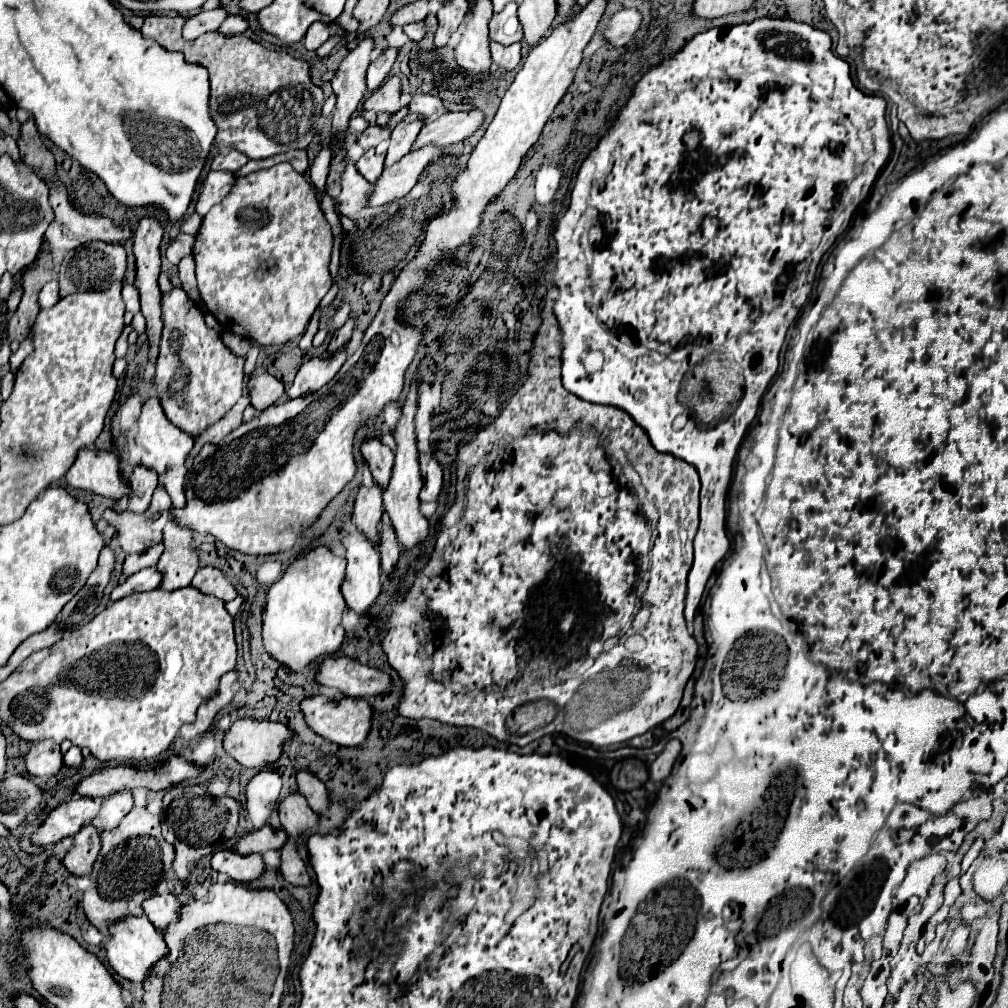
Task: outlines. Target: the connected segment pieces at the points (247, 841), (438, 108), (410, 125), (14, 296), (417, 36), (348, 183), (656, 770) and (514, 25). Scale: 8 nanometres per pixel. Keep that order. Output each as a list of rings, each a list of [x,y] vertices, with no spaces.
[[[265,826],[261,830],[251,830],[249,836],[241,838],[237,844],[237,850],[241,854],[265,854],[267,850],[279,850],[287,842],[285,830],[275,830],[271,826]]]
[[[413,94],[409,102],[409,110],[413,116],[421,116],[421,118],[435,118],[449,112],[441,98],[427,96],[427,94]]]
[[[405,120],[405,122],[401,122],[401,124],[391,132],[385,166],[393,166],[393,164],[397,164],[405,154],[409,154],[411,146],[413,146],[413,142],[415,142],[415,136],[419,134],[421,126],[423,126],[421,120]]]
[[[19,275],[16,278],[17,284],[15,285],[15,288],[9,297],[9,300],[6,303],[8,312],[15,312],[17,310],[17,307],[21,301],[22,295],[23,295],[23,286],[21,284]]]
[[[425,22],[407,24],[407,26],[403,26],[403,32],[405,32],[413,42],[419,42],[419,40],[427,34],[427,24],[425,24]]]
[[[351,162],[345,168],[345,176],[341,178],[341,196],[339,200],[339,210],[349,216],[349,218],[357,218],[367,206],[369,206],[369,198],[373,192],[373,184],[365,178],[359,176],[359,172],[355,170],[355,164]]]
[[[669,740],[665,750],[655,758],[655,762],[649,766],[649,778],[655,780],[655,782],[661,782],[665,780],[671,770],[673,770],[673,764],[677,760],[677,756],[681,754],[681,742],[679,740]]]
[[[507,4],[503,12],[495,14],[489,22],[489,30],[491,30],[491,40],[503,46],[521,42],[523,30],[521,30],[521,22],[517,16],[517,4]]]

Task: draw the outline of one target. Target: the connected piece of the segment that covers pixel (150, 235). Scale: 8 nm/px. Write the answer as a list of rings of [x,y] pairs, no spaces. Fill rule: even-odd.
[[[145,218],[139,222],[137,232],[135,232],[135,264],[137,264],[137,274],[135,274],[135,288],[141,294],[141,314],[147,320],[147,336],[151,340],[151,358],[157,356],[157,342],[159,342],[159,334],[161,334],[161,290],[159,290],[159,274],[161,274],[161,252],[159,252],[159,244],[163,238],[163,228],[151,220]]]

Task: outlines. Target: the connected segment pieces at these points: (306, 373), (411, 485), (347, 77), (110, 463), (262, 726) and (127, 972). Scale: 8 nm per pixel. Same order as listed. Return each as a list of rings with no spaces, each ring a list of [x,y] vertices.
[[[343,346],[341,350],[337,350],[329,358],[311,358],[311,360],[307,360],[299,368],[299,372],[295,376],[295,382],[287,390],[287,394],[291,398],[297,398],[303,392],[315,392],[317,388],[325,386],[339,372],[339,368],[345,360],[347,360],[347,346]]]
[[[415,384],[411,386],[411,392],[405,400],[403,406],[403,414],[401,420],[395,428],[395,442],[397,442],[397,452],[395,452],[395,468],[393,468],[393,482],[389,484],[389,488],[383,490],[383,510],[389,514],[397,540],[403,546],[403,550],[415,548],[417,544],[421,544],[431,530],[431,522],[427,516],[423,516],[423,512],[419,510],[421,500],[419,500],[419,492],[423,488],[423,480],[421,480],[421,470],[419,470],[419,450],[415,444],[415,432],[413,432],[413,418],[415,418],[415,410],[417,410],[417,392],[415,392]]]
[[[363,38],[355,50],[341,62],[337,76],[333,76],[333,92],[337,94],[337,106],[333,110],[333,134],[331,140],[335,142],[339,134],[347,134],[349,120],[355,114],[359,102],[365,96],[365,70],[371,62],[373,40]]]
[[[81,448],[65,474],[65,482],[69,488],[91,490],[107,498],[129,496],[129,486],[125,486],[119,476],[117,454],[105,450]]]
[[[245,718],[235,722],[225,734],[229,756],[249,768],[267,768],[279,762],[283,746],[295,738],[295,732],[281,722],[259,722]]]
[[[147,916],[141,918],[125,918],[117,924],[113,924],[109,928],[111,936],[103,940],[103,946],[107,950],[107,960],[109,966],[113,968],[113,972],[117,972],[121,978],[131,980],[135,984],[143,984],[145,978],[149,978],[149,974],[153,972],[153,966],[169,954],[169,948],[165,944],[163,932],[157,930]]]

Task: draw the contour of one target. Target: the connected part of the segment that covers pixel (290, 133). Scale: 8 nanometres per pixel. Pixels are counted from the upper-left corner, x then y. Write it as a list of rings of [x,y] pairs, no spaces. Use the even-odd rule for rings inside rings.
[[[147,16],[141,28],[143,36],[157,40],[161,46],[169,50],[177,50],[185,54],[185,60],[199,62],[209,70],[211,80],[211,112],[213,120],[217,120],[217,140],[215,146],[231,148],[245,152],[249,158],[269,158],[293,148],[307,148],[311,140],[317,136],[317,122],[321,120],[321,108],[325,104],[323,90],[311,80],[311,66],[305,60],[297,60],[287,52],[277,52],[261,46],[259,42],[247,36],[225,36],[219,32],[205,32],[195,40],[183,38],[185,16]]]

